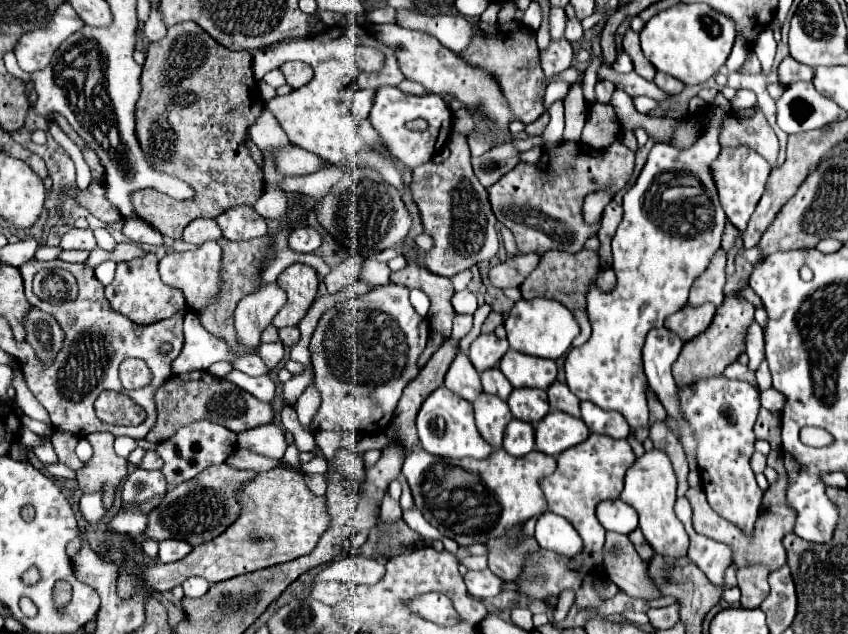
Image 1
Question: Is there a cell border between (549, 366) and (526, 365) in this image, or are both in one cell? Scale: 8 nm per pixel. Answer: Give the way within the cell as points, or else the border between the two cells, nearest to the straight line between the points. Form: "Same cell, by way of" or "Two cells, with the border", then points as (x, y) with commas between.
Same cell, by way of (542, 366)

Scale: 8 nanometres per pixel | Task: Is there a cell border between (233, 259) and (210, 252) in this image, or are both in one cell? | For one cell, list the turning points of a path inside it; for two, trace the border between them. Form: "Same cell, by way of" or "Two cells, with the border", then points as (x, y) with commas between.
Two cells, with the border (197, 313), (203, 310), (207, 303), (212, 303), (219, 294), (219, 279), (223, 262), (221, 255), (223, 252), (218, 241)

